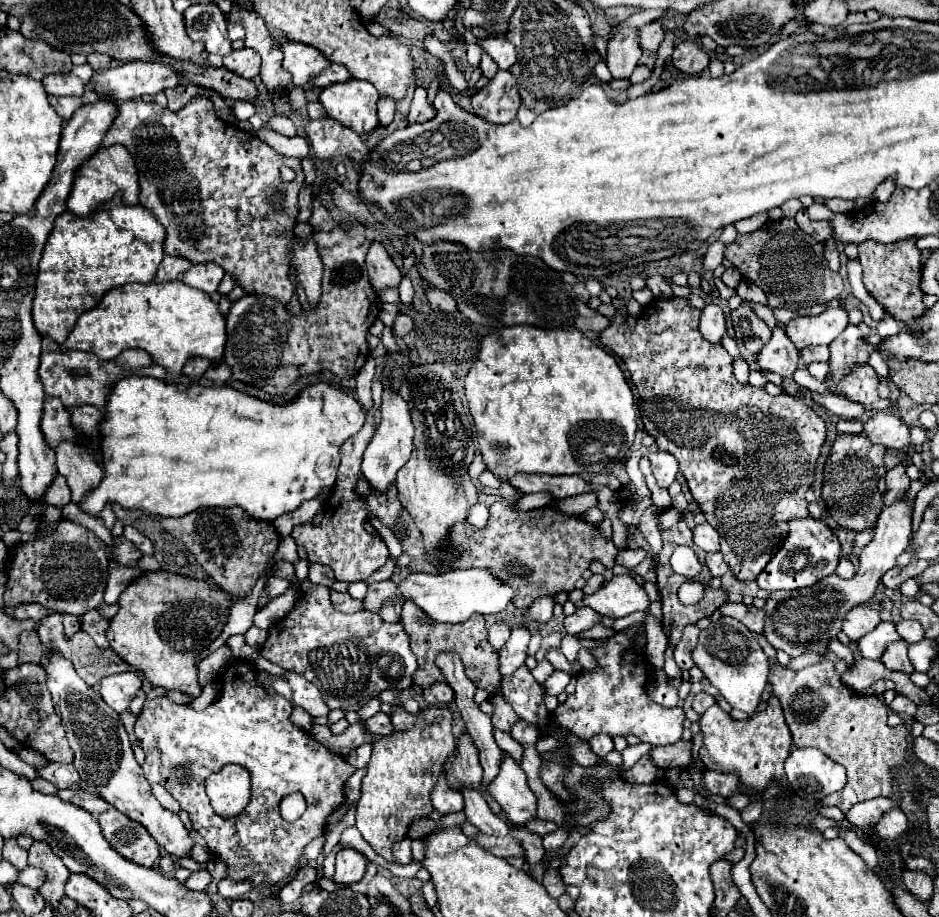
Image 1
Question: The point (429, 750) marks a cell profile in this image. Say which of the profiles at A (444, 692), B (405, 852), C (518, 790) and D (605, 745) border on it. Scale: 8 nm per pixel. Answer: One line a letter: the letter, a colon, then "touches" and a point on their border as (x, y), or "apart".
A: touches (437, 705)
B: touches (393, 846)
C: apart
D: apart

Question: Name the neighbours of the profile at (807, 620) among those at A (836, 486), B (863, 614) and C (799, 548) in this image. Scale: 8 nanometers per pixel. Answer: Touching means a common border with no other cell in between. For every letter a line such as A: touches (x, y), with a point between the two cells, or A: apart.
A: touches (878, 516)
B: touches (847, 613)
C: touches (805, 586)

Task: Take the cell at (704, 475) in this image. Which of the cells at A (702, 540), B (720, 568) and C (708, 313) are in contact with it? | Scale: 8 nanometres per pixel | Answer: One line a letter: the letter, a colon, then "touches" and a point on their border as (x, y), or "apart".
A: touches (716, 532)
B: touches (724, 559)
C: touches (701, 334)

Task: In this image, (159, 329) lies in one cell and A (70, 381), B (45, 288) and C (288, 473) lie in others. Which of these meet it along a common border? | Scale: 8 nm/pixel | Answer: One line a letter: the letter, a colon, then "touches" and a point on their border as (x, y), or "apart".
A: touches (112, 357)
B: touches (99, 302)
C: touches (170, 382)

